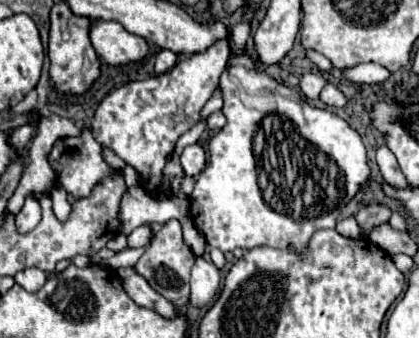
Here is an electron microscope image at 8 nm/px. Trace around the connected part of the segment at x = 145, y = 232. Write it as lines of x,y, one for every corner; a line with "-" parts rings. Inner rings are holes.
141,225
133,233
127,235
127,245
129,247
143,247
143,245
147,245
151,241
151,237
153,237
151,225

